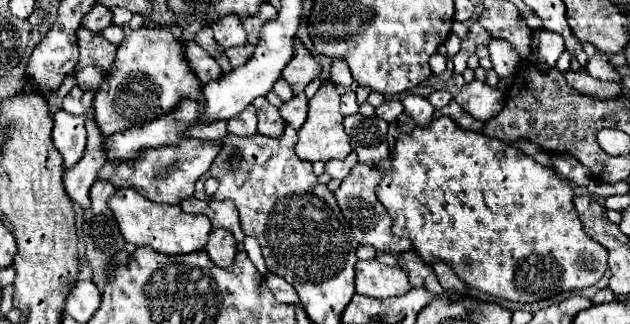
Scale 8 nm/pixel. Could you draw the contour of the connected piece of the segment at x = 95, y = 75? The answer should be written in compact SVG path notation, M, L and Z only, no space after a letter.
M83 67L75 75L77 87L81 87L83 91L97 91L101 87L103 77L105 77L105 71L99 67Z

